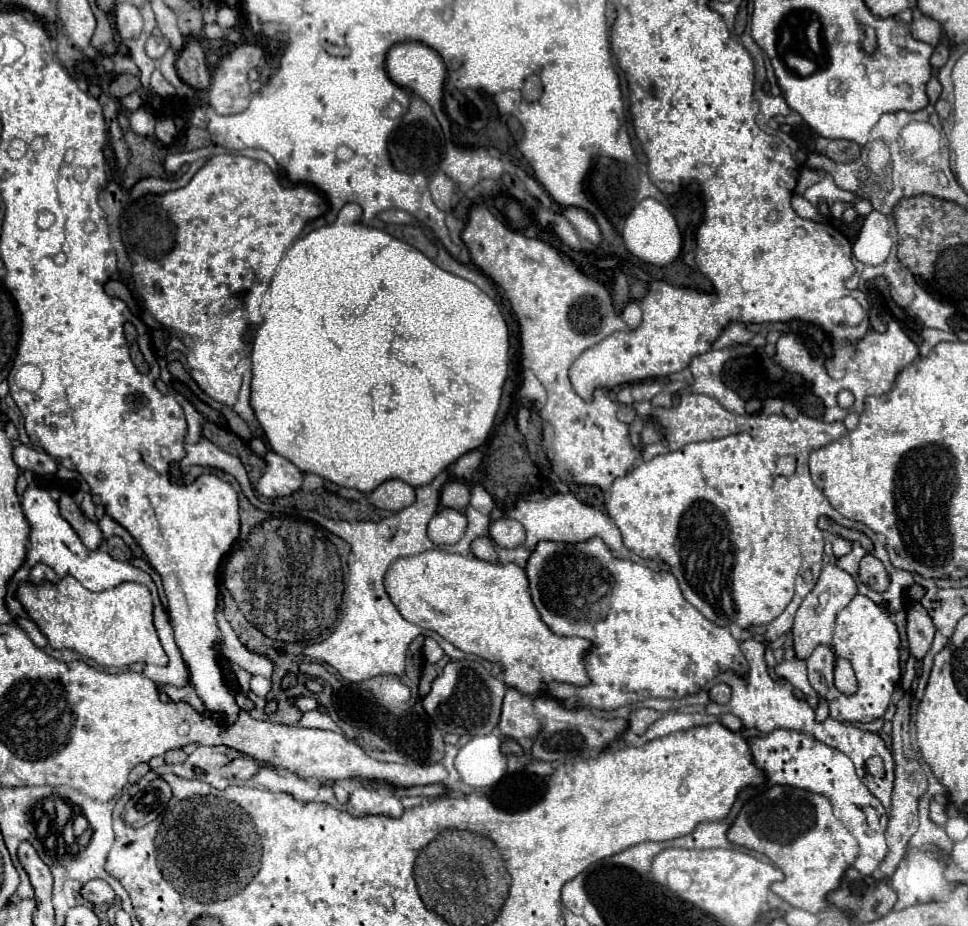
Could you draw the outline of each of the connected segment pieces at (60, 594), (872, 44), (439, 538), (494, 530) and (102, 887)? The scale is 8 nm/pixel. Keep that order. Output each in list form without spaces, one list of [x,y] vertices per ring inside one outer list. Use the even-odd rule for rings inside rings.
[[[66,576],[58,583],[21,581],[15,591],[17,601],[29,619],[49,639],[53,649],[71,649],[105,667],[123,667],[131,663],[165,665],[167,655],[161,649],[153,627],[151,593],[141,583],[121,583],[113,589],[93,593],[77,579]]]
[[[865,27],[861,47],[863,47],[863,51],[867,51],[867,53],[873,53],[873,51],[877,49],[877,37],[875,37],[875,29],[873,29],[873,27]]]
[[[441,509],[429,521],[427,533],[429,533],[429,539],[433,539],[433,543],[437,545],[457,543],[457,539],[461,539],[461,535],[465,533],[465,527],[467,527],[467,519],[461,511]]]
[[[515,519],[493,521],[491,527],[489,527],[489,535],[503,549],[519,547],[525,541],[525,529]]]
[[[93,879],[93,881],[87,881],[83,887],[81,887],[81,897],[93,905],[103,905],[103,903],[113,903],[115,899],[115,893],[113,889],[101,881],[101,879]]]

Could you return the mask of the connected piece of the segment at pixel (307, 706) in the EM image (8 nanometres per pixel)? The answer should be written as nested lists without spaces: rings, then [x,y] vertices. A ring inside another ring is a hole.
[[[297,695],[297,697],[291,697],[291,703],[301,711],[301,713],[307,713],[307,711],[313,711],[317,707],[317,701],[313,697],[303,697],[303,695]]]

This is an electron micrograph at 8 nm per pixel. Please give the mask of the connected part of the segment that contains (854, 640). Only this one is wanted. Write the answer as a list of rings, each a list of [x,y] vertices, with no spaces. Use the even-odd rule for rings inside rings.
[[[855,595],[845,609],[837,615],[837,625],[835,625],[835,637],[831,645],[819,645],[809,661],[807,661],[807,671],[809,671],[809,683],[817,691],[819,697],[823,697],[829,703],[831,717],[837,721],[847,721],[847,723],[869,723],[875,719],[881,719],[891,695],[895,691],[895,683],[899,681],[899,633],[893,623],[893,619],[869,597],[865,595]],[[843,657],[849,659],[853,665],[853,671],[859,681],[859,689],[855,695],[847,697],[839,693],[833,685],[833,673],[835,673],[835,661]]]

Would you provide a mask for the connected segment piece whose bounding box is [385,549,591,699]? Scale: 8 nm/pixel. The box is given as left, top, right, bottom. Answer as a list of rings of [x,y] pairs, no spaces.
[[[431,549],[419,555],[395,559],[385,573],[385,591],[409,623],[439,633],[465,653],[473,653],[501,665],[505,683],[531,699],[537,697],[535,693],[539,693],[547,681],[565,681],[573,685],[589,683],[581,659],[591,649],[591,643],[581,637],[559,637],[549,631],[531,603],[525,571],[517,565],[495,565],[475,557]]]

